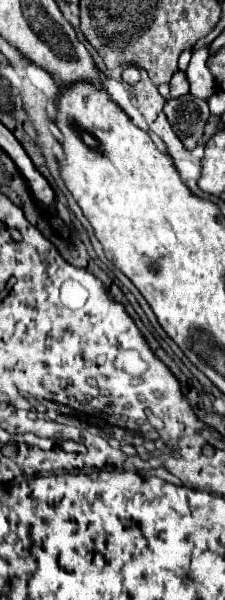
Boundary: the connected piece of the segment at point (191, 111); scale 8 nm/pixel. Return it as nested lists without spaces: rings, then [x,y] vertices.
[[[193,94],[171,98],[165,104],[165,116],[169,118],[169,124],[175,128],[183,144],[191,150],[203,138],[203,124],[209,118],[207,100],[195,98]]]

